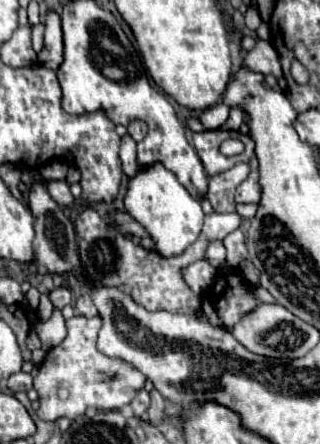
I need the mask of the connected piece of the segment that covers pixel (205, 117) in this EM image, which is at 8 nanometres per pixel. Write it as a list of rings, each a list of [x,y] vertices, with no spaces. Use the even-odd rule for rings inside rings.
[[[219,103],[219,105],[213,105],[205,111],[201,111],[199,121],[203,123],[205,129],[219,129],[227,121],[227,117],[229,117],[229,107]]]

